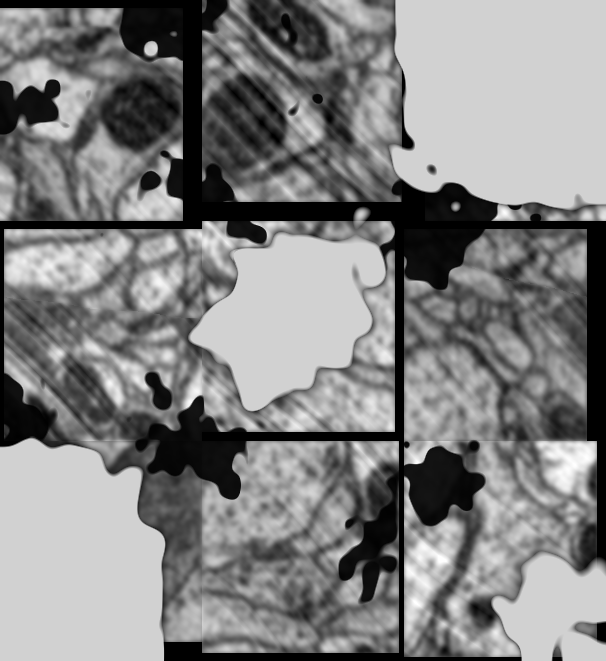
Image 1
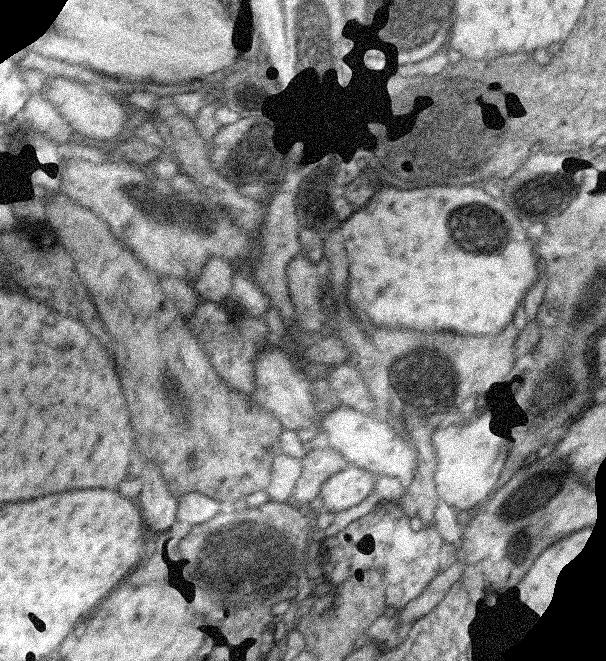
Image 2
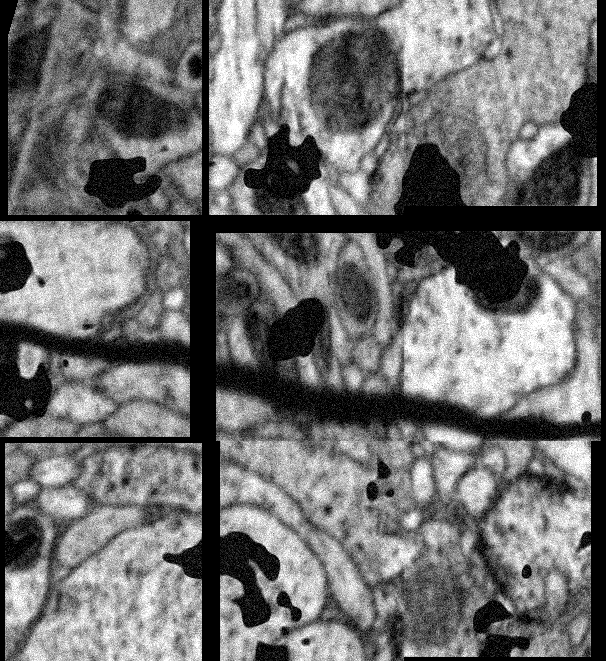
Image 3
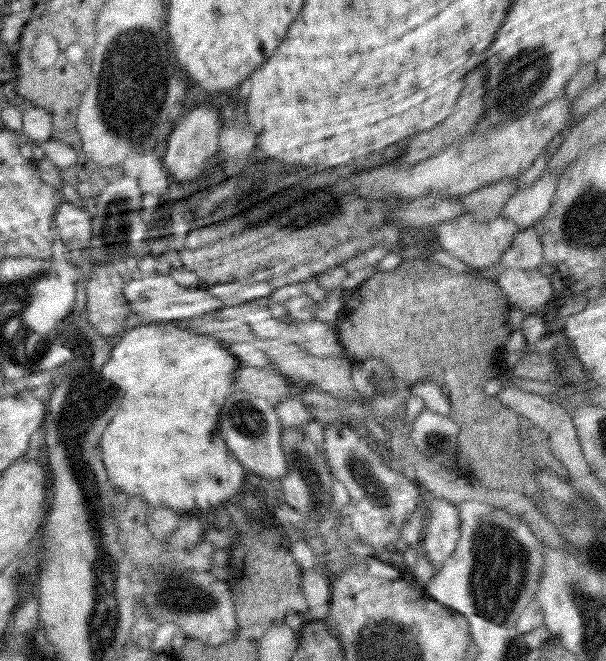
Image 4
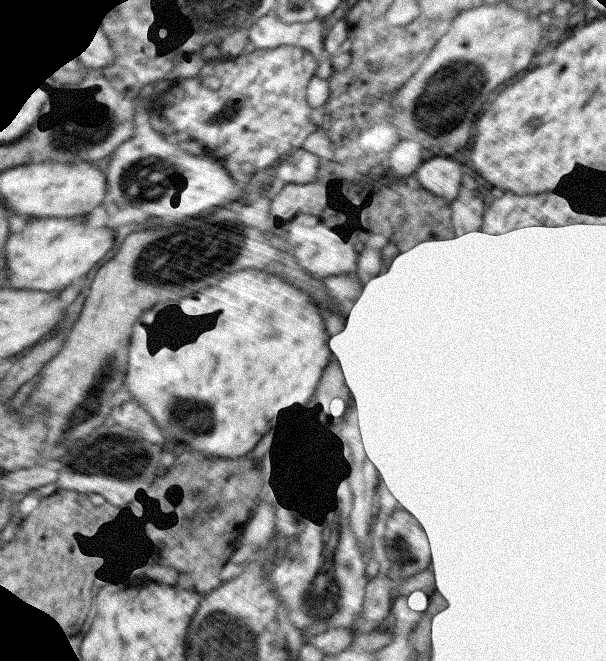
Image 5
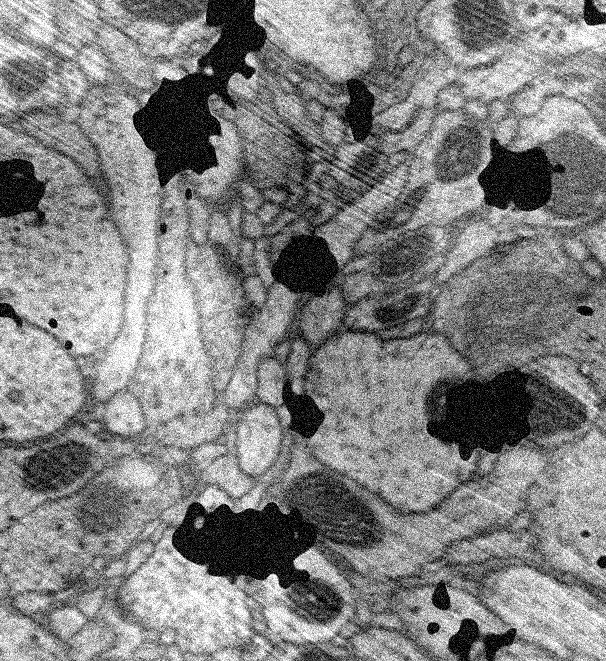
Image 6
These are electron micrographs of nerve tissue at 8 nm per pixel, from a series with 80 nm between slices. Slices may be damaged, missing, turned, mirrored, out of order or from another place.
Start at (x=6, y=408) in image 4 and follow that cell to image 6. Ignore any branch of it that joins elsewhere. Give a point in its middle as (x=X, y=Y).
(x=452, y=624)

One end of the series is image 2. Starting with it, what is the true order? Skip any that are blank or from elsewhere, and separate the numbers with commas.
2, 1, 3, 6, 5, 4

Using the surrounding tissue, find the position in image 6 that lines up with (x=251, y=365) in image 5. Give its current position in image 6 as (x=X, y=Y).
(x=372, y=405)

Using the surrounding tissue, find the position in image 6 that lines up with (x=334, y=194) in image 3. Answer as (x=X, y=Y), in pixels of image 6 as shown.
(x=466, y=211)

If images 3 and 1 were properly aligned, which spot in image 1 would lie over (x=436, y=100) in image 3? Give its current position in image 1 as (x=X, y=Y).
(x=172, y=568)

